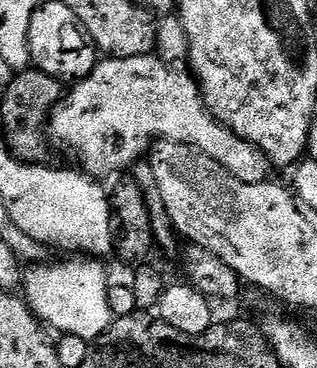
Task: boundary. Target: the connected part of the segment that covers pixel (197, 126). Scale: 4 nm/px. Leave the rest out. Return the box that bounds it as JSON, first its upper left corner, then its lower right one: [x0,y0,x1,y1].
[46,53,270,184]

